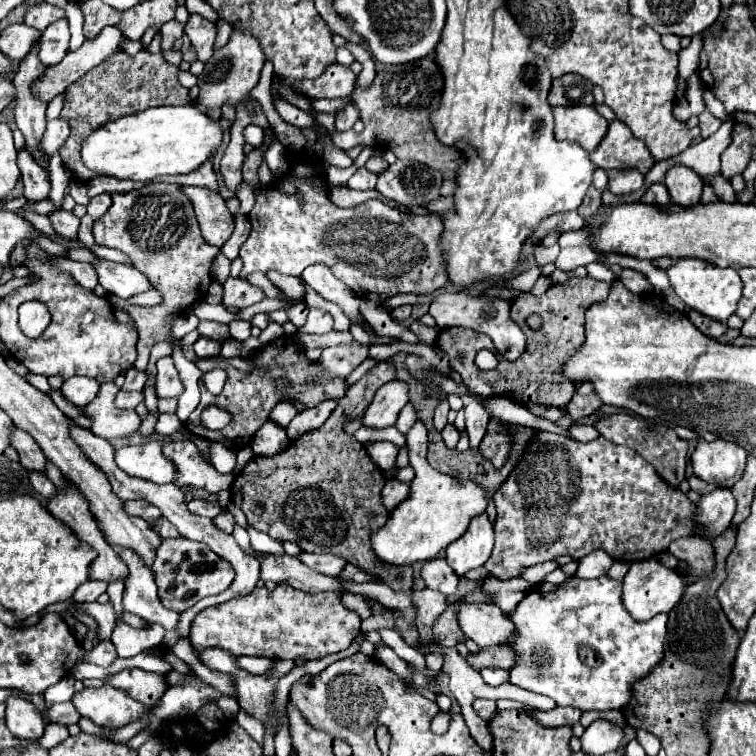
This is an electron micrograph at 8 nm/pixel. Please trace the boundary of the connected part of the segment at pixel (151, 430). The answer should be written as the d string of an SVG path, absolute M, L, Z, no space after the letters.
M147 412L147 416L141 420L141 424L139 424L139 428L137 428L137 434L139 434L139 436L145 436L145 438L155 436L155 434L157 434L157 432L155 432L155 424L157 424L157 416L155 416L153 412Z

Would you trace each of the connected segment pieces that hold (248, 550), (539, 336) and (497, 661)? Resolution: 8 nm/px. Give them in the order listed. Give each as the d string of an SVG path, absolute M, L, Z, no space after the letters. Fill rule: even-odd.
M235 524L234 533L232 533L232 535L234 536L237 544L246 554L256 558L259 558L262 556L262 553L252 548L249 542L248 533L244 528L241 528L239 525Z
M591 276L585 278L571 278L571 282L565 284L553 284L543 296L533 296L533 294L521 294L513 306L515 306L515 322L523 328L523 332L527 334L527 350L513 362L509 362L503 356L499 358L499 366L495 370L489 372L481 372L475 366L475 354L481 348L489 348L491 352L497 354L497 350L493 348L493 342L489 336L479 334L471 328L443 328L443 340L447 340L447 356L449 356L449 364L453 370L461 372L463 382L471 388L473 394L481 396L481 398L489 398L489 396L499 396L499 394L515 394L521 400L539 400L539 404L543 406L555 406L561 408L569 402L569 398L575 392L575 384L571 384L569 380L561 380L561 376L557 376L555 380L555 372L559 372L561 362L567 358L567 354L575 352L575 348L579 348L579 344L583 342L583 322L585 322L585 310L599 300L607 300L609 296L609 286L605 282L599 282ZM531 314L539 314L543 320L543 326L533 330L527 326L527 318Z
M489 646L489 648L479 648L477 654L469 654L467 662L475 670L485 668L485 666L495 666L495 668L507 670L515 664L515 654L507 646Z

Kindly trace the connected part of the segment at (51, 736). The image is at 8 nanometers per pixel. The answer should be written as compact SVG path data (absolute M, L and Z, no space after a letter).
M47 724L47 728L45 728L43 736L41 736L41 738L37 738L35 742L37 742L41 748L49 750L49 748L53 748L55 744L63 742L67 736L69 736L69 732L67 732L67 728L65 728L65 726L61 726L61 724Z

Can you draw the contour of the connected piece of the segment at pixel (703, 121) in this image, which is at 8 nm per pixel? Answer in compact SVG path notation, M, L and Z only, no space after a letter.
M705 106L705 110L699 114L699 128L701 128L701 136L703 136L703 138L707 138L707 136L711 136L713 132L717 132L721 124L723 124L723 122L721 122L719 118L715 118L707 106Z

